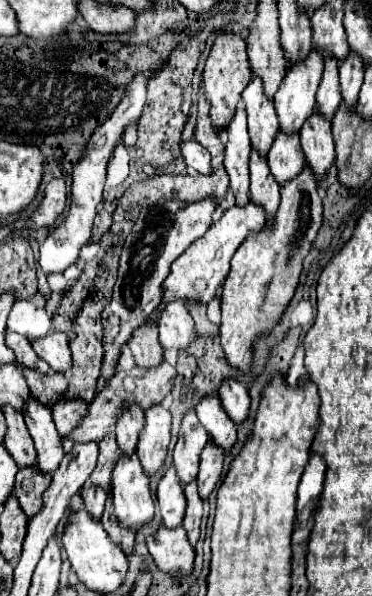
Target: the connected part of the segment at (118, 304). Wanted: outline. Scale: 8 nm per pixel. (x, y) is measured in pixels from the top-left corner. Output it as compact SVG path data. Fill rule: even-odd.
M209 197L205 201L199 203L181 203L181 201L167 201L161 199L157 205L153 207L145 207L131 231L131 235L125 239L123 245L123 253L121 253L121 261L119 261L119 279L113 287L113 297L109 301L109 305L103 309L101 313L101 323L103 323L103 359L101 359L101 377L113 377L117 371L117 361L121 357L123 345L129 343L131 335L135 333L135 327L141 327L149 315L157 309L159 301L161 301L161 285L167 279L167 271L171 267L171 263L183 255L183 251L195 241L199 239L209 227L211 227L211 213L215 211L215 201Z

